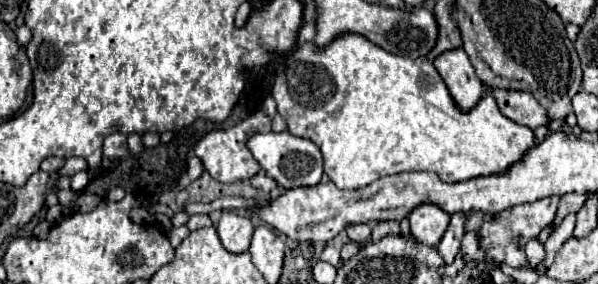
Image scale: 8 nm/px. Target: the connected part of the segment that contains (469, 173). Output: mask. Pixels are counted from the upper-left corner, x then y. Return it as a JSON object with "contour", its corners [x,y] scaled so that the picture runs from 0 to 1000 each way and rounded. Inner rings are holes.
{"contour":[[[575,120],[538,176],[525,148],[512,148],[492,176],[462,246],[455,338],[465,359],[465,401],[482,430],[482,458],[518,486],[538,528],[548,627],[565,662],[582,669],[669,606],[716,599],[729,606],[742,641],[816,620],[846,599],[896,507],[890,458],[846,415],[819,324],[789,387],[776,394],[763,373],[719,211],[652,190],[602,120]]]}

